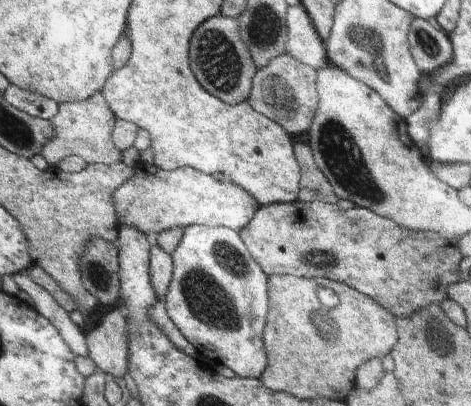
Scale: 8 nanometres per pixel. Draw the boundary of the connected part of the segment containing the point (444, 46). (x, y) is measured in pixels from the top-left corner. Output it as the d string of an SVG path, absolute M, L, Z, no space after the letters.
M414 18L407 34L412 58L422 74L432 74L453 57L449 37L421 18Z

